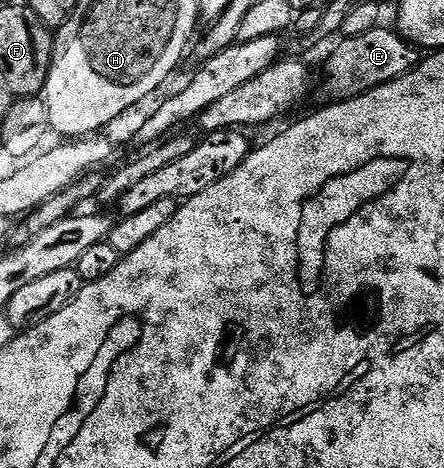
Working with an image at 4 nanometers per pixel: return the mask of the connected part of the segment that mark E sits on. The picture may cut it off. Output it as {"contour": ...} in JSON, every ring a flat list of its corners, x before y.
{"contour":[[386,25,374,27,369,33,361,33,352,39,344,38,342,42,328,57,327,68,323,71,323,87,335,101,352,99,380,87,382,83,400,79,421,59,420,52,398,30,391,28,390,31]]}

